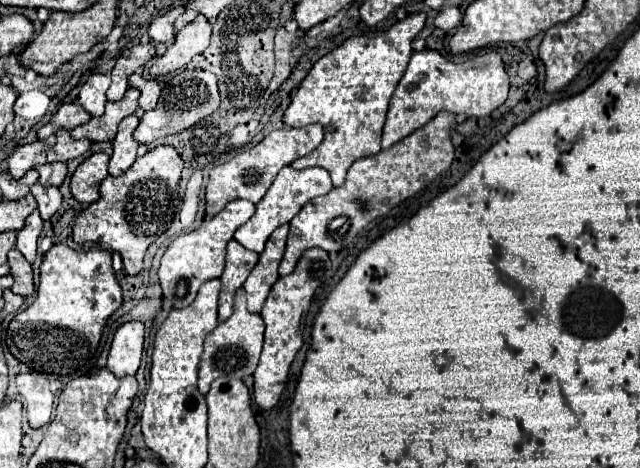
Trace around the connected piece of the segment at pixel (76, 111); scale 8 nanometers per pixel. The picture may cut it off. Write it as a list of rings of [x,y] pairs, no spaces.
[[[70,102],[70,104],[62,104],[60,110],[52,116],[50,120],[50,126],[54,130],[58,128],[66,128],[66,130],[72,130],[80,124],[86,124],[92,116],[78,104],[78,102]]]

